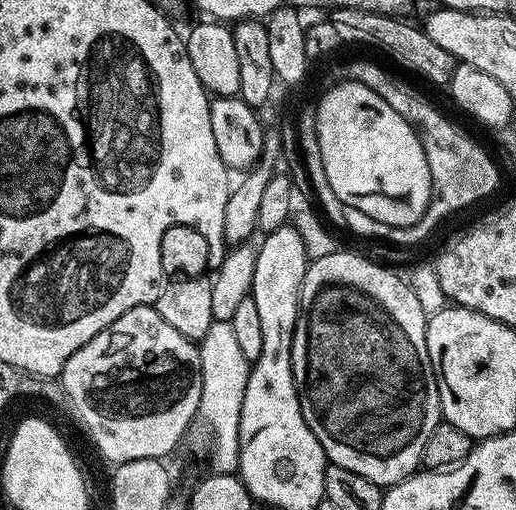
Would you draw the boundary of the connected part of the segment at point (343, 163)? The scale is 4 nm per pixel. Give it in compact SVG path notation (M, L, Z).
M338 87L330 95L320 95L318 111L313 112L315 129L318 133L319 151L323 157L324 173L333 198L346 203L347 208L360 209L369 217L383 220L389 224L408 227L418 221L424 209L428 209L430 194L426 161L423 160L424 149L420 149L418 133L414 125L404 121L388 101L370 95L364 87Z

